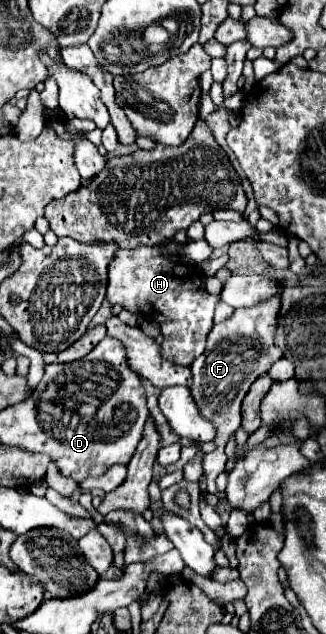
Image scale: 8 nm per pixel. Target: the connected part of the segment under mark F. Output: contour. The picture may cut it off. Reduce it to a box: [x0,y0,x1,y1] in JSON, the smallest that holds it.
[192,295,282,499]

